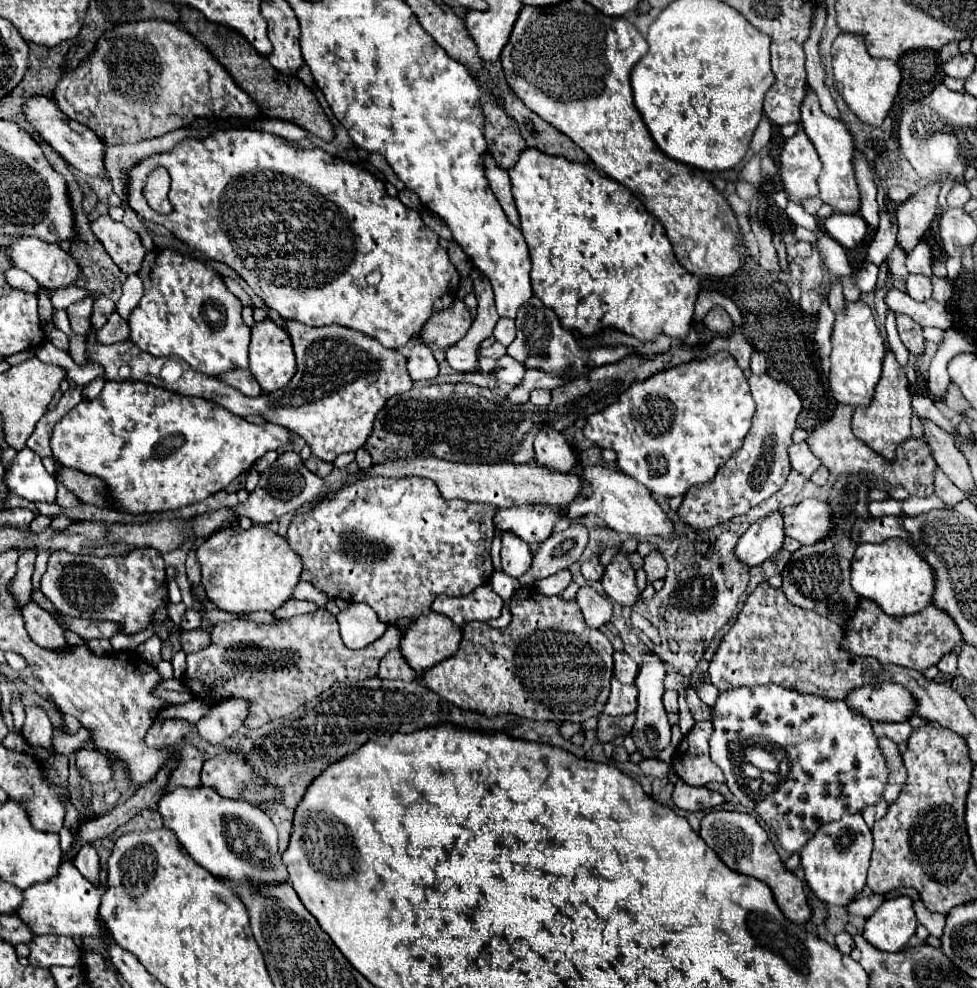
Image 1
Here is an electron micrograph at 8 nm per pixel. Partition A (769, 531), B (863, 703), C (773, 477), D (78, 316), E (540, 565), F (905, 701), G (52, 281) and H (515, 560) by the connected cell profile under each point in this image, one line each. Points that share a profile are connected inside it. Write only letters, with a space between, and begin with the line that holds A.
A
B F
C
D
E
G
H

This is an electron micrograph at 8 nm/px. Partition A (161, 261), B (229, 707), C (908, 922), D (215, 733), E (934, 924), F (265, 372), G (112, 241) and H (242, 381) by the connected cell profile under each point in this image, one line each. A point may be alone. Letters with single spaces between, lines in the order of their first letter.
A
B D
C
E
F
G
H

